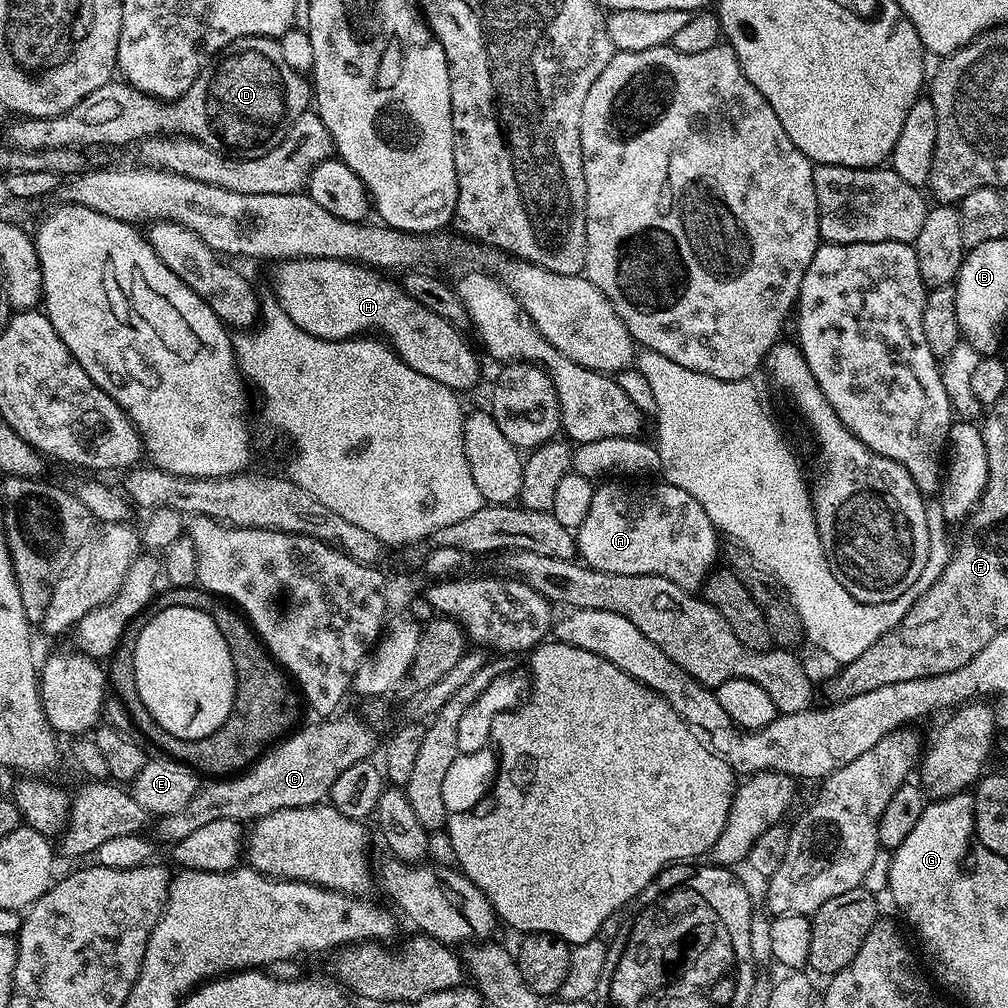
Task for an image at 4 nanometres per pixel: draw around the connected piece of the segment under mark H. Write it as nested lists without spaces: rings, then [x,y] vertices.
[[[312,257],[282,259],[275,268],[276,273],[272,276],[275,303],[280,304],[290,322],[306,334],[319,340],[350,340],[353,336],[379,334],[388,347],[402,358],[402,362],[410,366],[410,370],[418,370],[418,374],[426,374],[426,378],[442,382],[442,386],[452,389],[453,393],[468,392],[479,382],[480,360],[464,341],[467,340],[465,333],[450,326],[446,318],[438,318],[438,314],[426,310],[426,306],[418,306],[418,302],[414,302],[414,298],[410,298],[410,294],[406,294],[395,279],[387,280],[383,271],[350,260]]]

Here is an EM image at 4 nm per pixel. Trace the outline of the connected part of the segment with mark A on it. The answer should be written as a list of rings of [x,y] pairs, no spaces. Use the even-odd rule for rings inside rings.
[[[604,482],[595,489],[586,518],[574,532],[579,559],[589,568],[610,574],[664,576],[682,590],[699,593],[717,567],[716,556],[718,560],[722,552],[722,544],[716,541],[718,529],[710,522],[706,510],[702,510],[686,490],[678,490],[678,486],[667,482],[652,483],[656,482],[641,483],[644,485],[639,488],[636,482]]]

